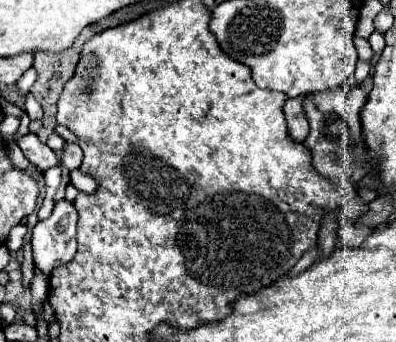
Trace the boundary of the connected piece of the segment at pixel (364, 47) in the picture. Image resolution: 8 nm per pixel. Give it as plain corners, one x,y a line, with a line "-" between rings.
355,37
355,47
357,47
357,53
359,53
359,59
363,59
363,61
371,61
373,51
371,51
371,45
369,45
367,39
359,39
359,37

